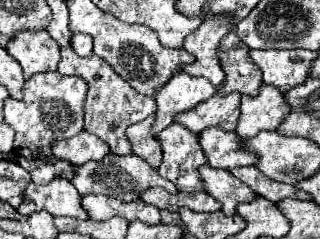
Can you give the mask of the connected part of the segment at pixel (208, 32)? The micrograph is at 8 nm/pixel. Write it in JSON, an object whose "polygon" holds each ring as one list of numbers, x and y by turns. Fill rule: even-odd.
{"polygon":[[206,19,194,33,184,39,184,49,192,53,196,61,182,65,182,71,192,77,204,77,218,87,224,79,224,71,220,69,216,47,228,31,230,29,224,19]]}

